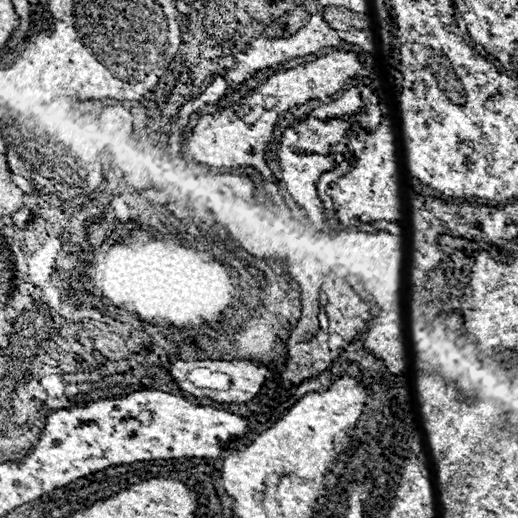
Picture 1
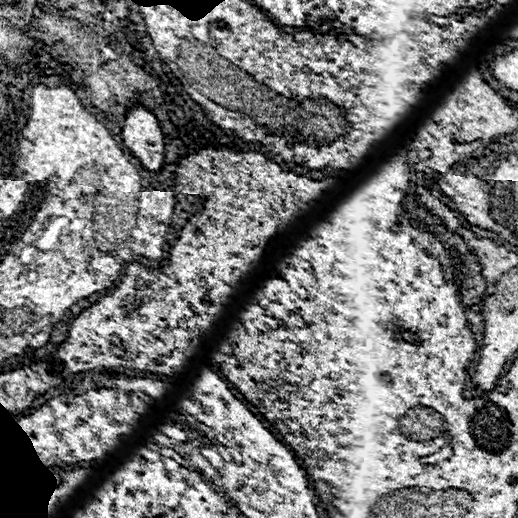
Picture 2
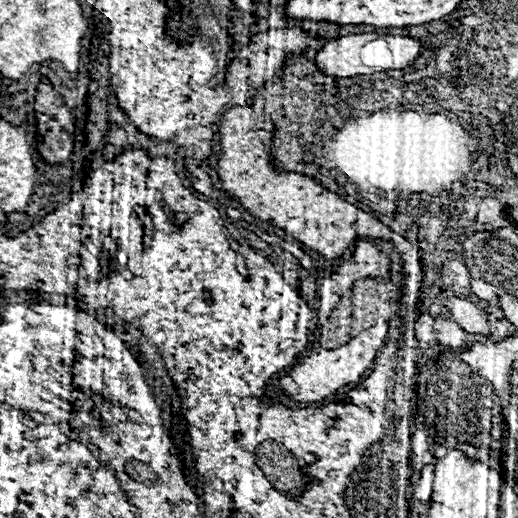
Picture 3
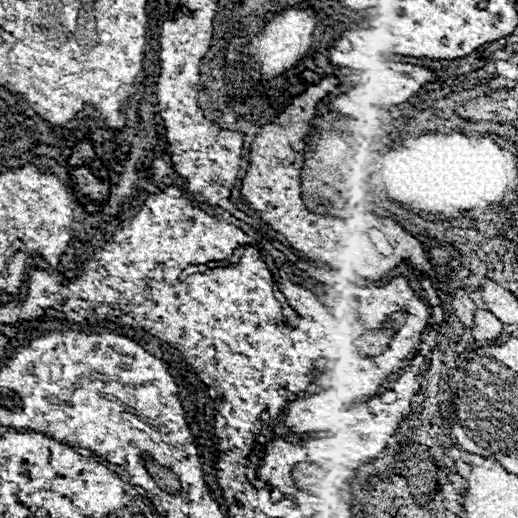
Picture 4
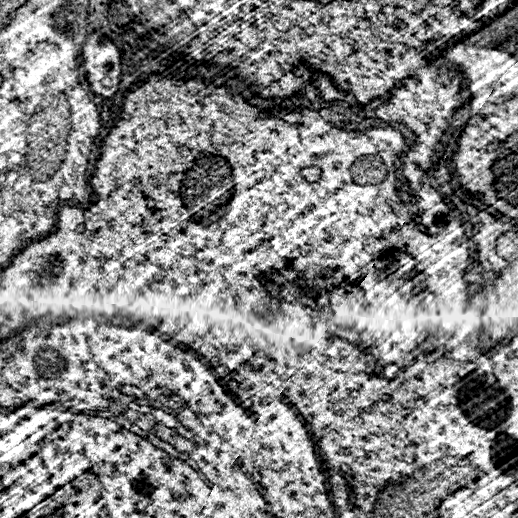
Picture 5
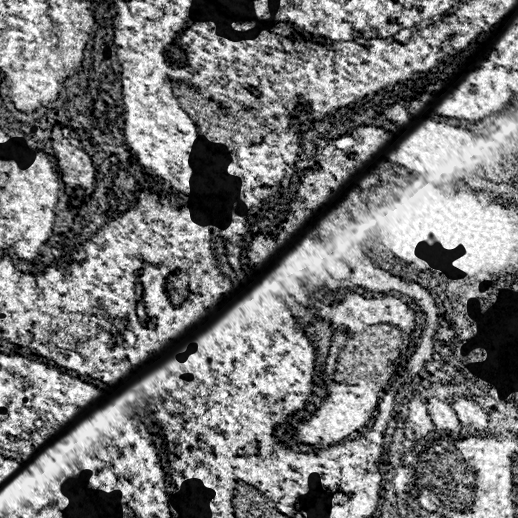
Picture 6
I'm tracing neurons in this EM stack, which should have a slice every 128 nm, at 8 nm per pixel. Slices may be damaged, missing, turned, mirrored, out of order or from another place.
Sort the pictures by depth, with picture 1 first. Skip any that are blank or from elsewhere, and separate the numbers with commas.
1, 4, 3, 6, 2, 5

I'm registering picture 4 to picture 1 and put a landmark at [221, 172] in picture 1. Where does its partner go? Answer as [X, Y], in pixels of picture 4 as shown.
[369, 287]

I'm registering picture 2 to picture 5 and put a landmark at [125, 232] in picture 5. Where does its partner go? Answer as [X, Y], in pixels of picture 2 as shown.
[205, 286]

